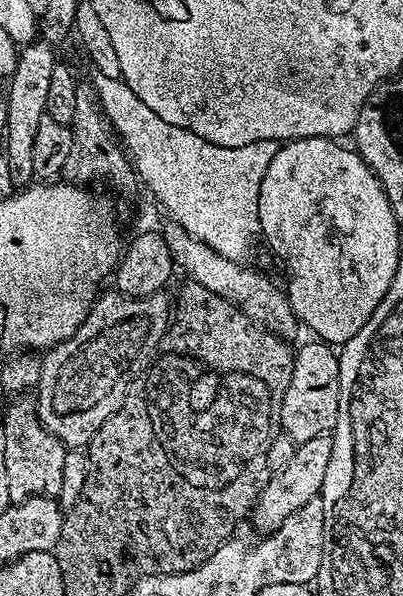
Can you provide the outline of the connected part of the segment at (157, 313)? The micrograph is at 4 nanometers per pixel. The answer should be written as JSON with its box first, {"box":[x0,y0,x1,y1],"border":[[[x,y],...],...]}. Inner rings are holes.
{"box":[36,289,172,449],"border":[[[114,289],[108,291],[99,294],[95,299],[80,329],[76,329],[72,337],[49,348],[40,359],[42,372],[36,386],[36,394],[38,393],[36,418],[49,435],[56,436],[68,449],[82,449],[89,445],[100,425],[104,425],[104,421],[108,421],[108,417],[112,417],[112,413],[120,409],[126,392],[130,390],[130,384],[143,370],[144,360],[157,352],[160,341],[166,336],[166,328],[172,322],[172,303],[171,300],[169,303],[165,299],[167,297],[165,294],[134,299]]]}

